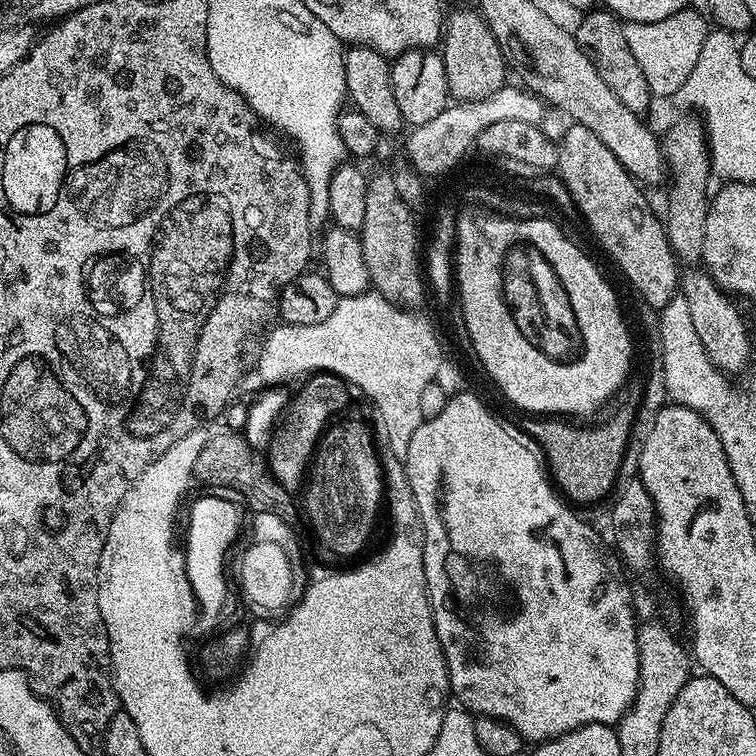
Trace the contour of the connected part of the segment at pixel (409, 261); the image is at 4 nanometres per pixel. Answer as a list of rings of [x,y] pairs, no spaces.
[[[380,172],[369,177],[365,221],[360,231],[369,283],[393,304],[416,308],[423,300],[424,292],[426,296],[426,278],[422,265],[422,242],[420,246],[411,212],[411,207],[396,190],[393,173]]]

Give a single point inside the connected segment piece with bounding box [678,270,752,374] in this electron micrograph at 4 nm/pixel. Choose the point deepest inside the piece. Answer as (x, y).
(717, 322)

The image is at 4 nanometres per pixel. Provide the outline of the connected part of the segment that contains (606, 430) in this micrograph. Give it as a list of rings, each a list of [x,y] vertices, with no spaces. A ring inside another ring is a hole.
[[[625,383],[624,387],[616,391],[603,409],[597,424],[584,422],[581,428],[575,428],[572,425],[575,423],[564,418],[528,418],[524,424],[528,431],[527,439],[542,453],[553,485],[573,505],[598,503],[608,491],[611,493],[617,487],[621,479],[628,439],[636,416],[640,413],[642,388],[639,383],[632,383]]]

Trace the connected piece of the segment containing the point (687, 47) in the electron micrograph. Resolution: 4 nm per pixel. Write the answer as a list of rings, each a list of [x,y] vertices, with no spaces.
[[[689,6],[670,14],[670,18],[662,18],[658,22],[628,22],[624,24],[626,42],[634,54],[642,74],[646,78],[646,86],[650,86],[653,97],[675,97],[676,91],[690,78],[694,66],[698,63],[698,54],[702,54],[702,46],[710,31],[709,21],[703,11],[695,12]]]

